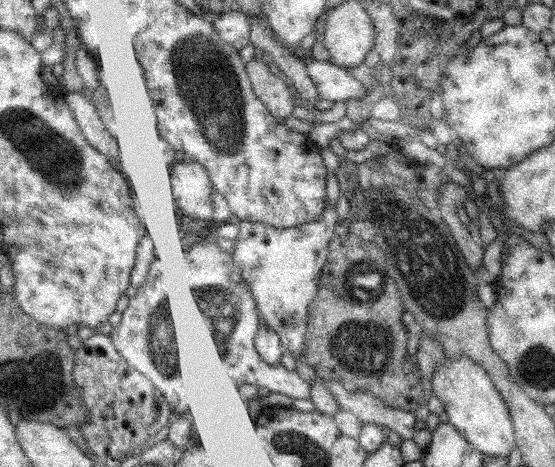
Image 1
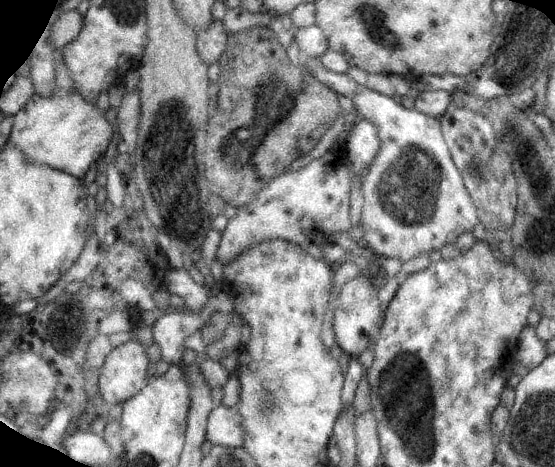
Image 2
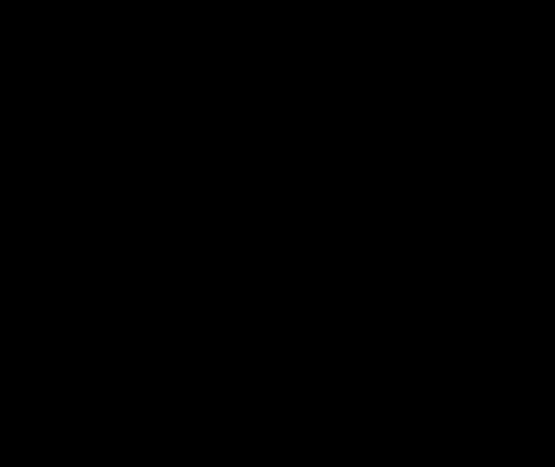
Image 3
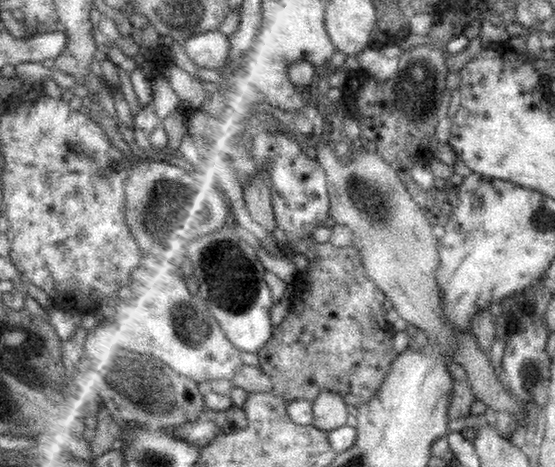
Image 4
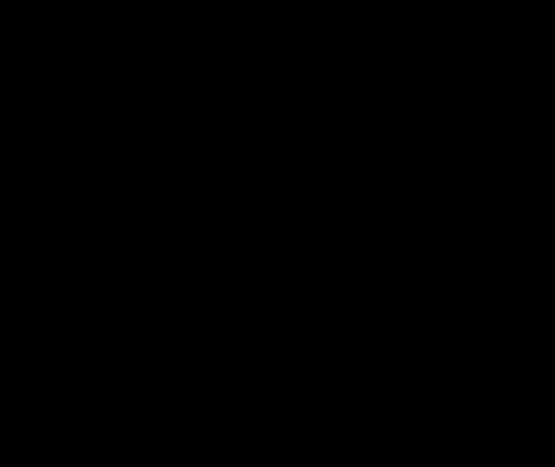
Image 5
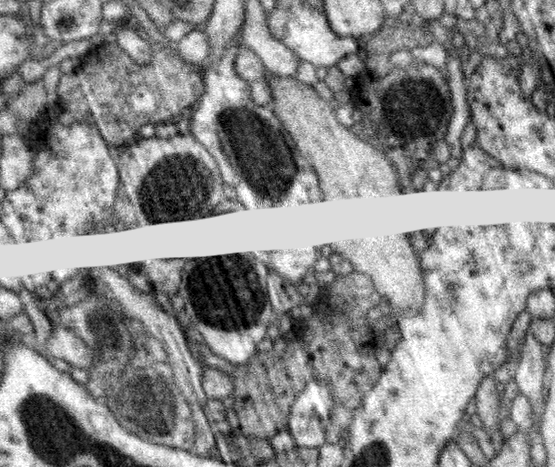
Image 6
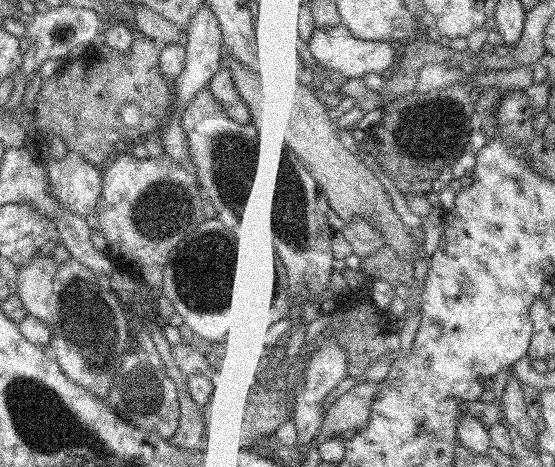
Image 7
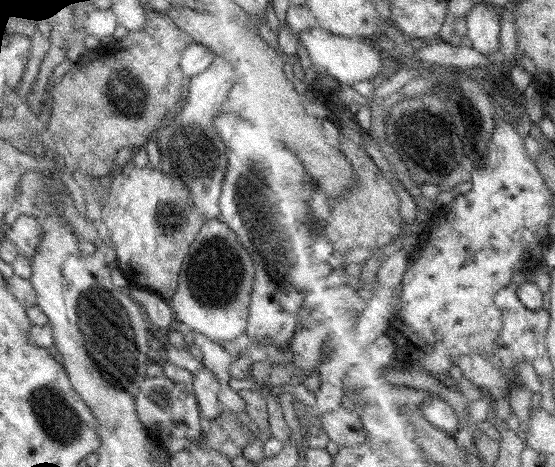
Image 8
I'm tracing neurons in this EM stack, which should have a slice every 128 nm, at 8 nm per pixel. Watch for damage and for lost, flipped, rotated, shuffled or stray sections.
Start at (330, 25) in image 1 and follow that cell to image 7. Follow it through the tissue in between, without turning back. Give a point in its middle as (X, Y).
(369, 9)

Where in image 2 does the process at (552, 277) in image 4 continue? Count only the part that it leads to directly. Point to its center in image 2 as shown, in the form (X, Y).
(14, 99)

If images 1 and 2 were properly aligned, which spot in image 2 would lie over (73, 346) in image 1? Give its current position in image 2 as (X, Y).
(513, 236)

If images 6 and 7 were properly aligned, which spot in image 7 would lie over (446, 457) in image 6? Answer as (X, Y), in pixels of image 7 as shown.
(465, 439)

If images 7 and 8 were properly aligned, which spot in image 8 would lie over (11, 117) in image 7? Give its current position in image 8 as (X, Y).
(25, 123)

